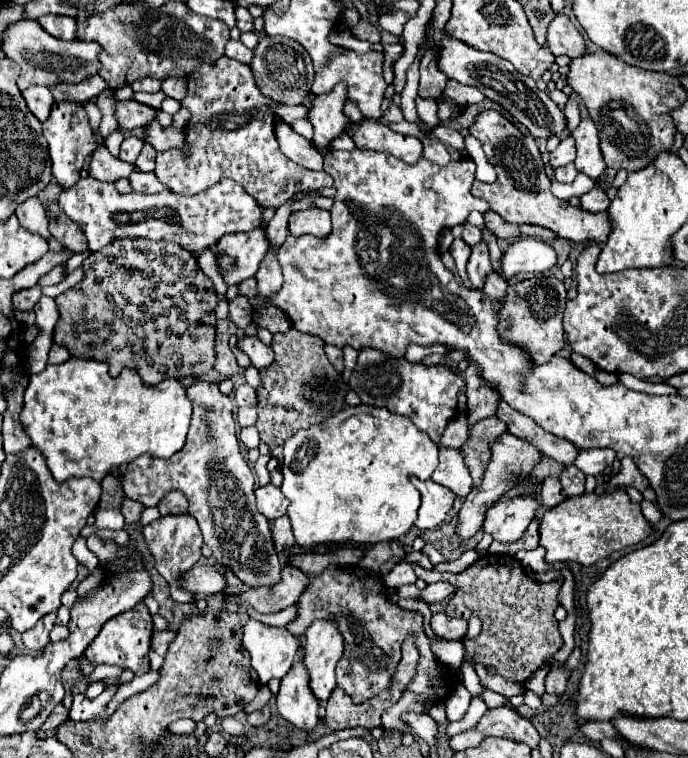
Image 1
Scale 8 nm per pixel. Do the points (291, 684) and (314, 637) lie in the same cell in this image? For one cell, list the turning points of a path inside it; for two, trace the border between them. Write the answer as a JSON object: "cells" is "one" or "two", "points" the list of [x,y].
{"cells":"two","points":[[301,657],[305,672],[308,672],[309,675],[309,690],[313,693],[313,698],[316,698],[319,704]]}

